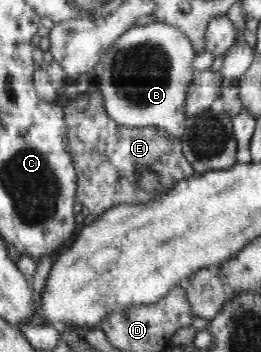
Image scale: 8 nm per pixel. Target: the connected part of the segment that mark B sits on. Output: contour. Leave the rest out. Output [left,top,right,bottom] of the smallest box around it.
[98,20,196,141]

